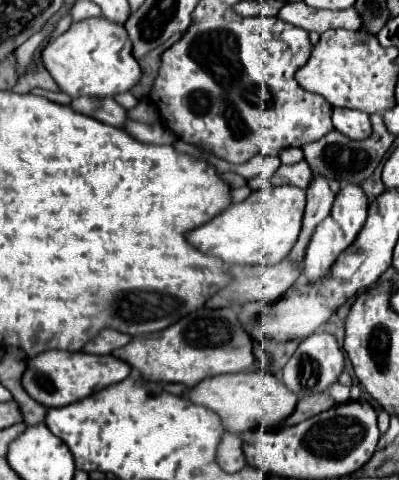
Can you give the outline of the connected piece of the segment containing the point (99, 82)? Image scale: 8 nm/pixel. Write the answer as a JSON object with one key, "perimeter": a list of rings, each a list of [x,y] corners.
{"perimeter":[[[104,17],[72,23],[66,33],[62,33],[42,51],[42,57],[46,71],[58,83],[60,91],[72,99],[114,97],[118,93],[130,91],[142,79],[142,69],[132,57],[132,43],[124,25],[112,23]]]}

